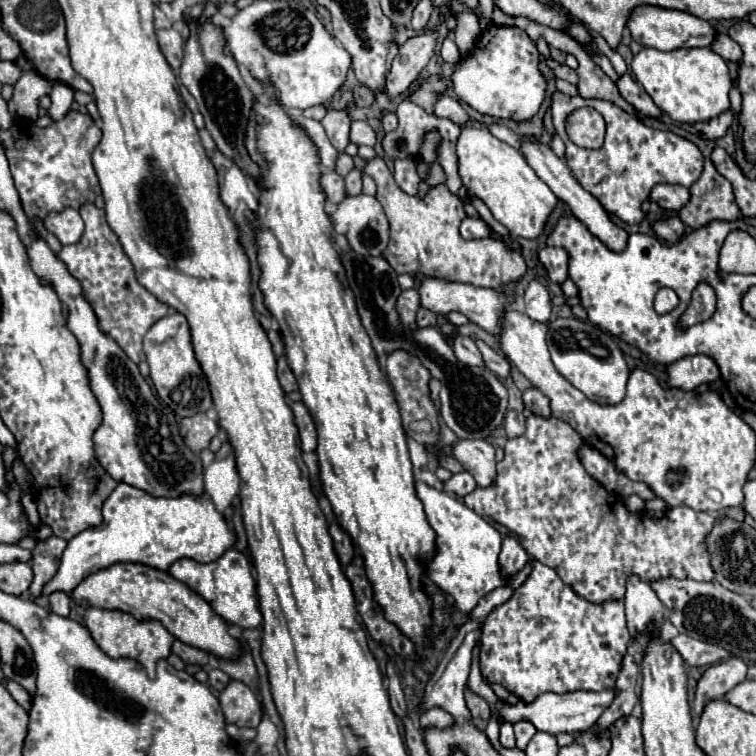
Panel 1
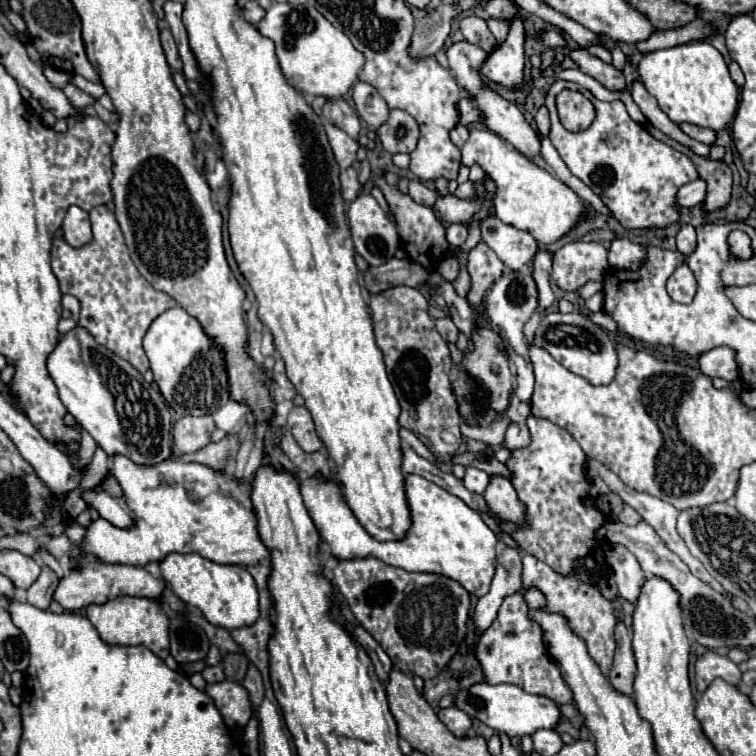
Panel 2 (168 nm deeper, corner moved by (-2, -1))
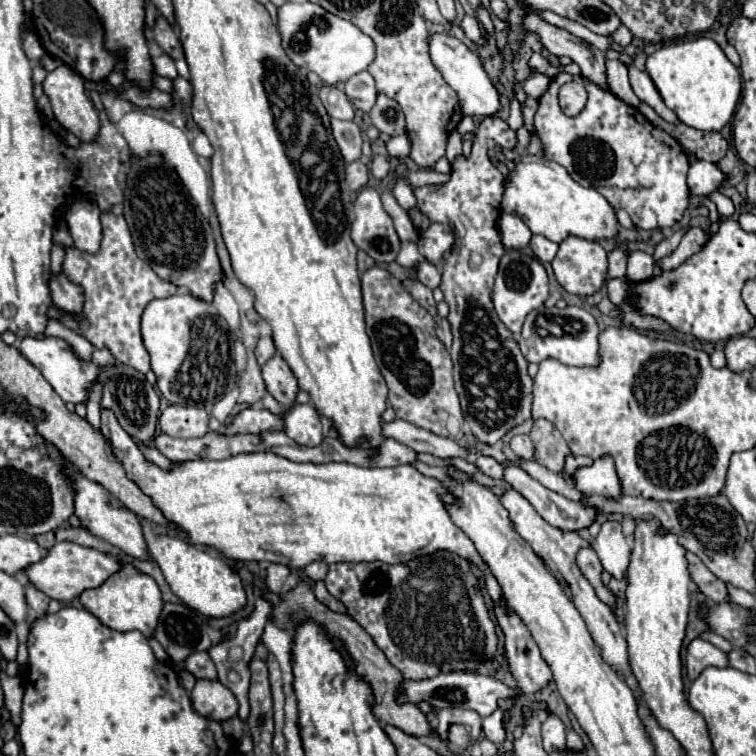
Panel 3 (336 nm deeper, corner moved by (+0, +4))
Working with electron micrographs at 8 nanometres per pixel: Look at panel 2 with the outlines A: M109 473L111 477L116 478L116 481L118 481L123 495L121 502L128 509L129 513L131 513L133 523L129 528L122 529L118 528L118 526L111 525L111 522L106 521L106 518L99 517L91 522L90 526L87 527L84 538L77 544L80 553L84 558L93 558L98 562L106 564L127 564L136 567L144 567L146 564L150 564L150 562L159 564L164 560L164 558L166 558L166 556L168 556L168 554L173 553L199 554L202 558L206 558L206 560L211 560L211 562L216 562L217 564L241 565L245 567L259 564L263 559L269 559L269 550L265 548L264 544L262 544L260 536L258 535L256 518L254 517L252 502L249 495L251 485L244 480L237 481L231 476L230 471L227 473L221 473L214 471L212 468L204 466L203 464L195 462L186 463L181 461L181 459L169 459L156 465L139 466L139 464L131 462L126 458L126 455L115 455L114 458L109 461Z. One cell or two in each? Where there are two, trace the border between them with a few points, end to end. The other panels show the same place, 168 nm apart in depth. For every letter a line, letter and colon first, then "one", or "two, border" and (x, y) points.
A: one

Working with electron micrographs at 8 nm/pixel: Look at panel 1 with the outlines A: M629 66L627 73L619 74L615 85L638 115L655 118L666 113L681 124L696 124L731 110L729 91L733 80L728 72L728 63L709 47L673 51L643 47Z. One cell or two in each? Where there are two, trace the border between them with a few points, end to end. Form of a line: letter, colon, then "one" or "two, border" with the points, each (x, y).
A: two, border (628, 71), (645, 91), (663, 112)

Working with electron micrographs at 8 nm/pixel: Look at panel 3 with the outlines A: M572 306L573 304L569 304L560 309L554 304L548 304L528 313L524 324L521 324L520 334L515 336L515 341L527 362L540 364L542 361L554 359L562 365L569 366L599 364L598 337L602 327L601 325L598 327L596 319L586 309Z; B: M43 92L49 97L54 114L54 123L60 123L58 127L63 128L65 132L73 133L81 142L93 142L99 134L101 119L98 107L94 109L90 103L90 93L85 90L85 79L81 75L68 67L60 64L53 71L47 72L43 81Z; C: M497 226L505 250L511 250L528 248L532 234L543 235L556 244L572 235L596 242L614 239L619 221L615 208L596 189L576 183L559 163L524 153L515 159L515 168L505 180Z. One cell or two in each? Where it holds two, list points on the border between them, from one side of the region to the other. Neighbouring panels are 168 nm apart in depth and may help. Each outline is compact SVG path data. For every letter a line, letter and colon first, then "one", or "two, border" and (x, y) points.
A: one
B: one
C: two, border (501, 212), (515, 214), (533, 233)

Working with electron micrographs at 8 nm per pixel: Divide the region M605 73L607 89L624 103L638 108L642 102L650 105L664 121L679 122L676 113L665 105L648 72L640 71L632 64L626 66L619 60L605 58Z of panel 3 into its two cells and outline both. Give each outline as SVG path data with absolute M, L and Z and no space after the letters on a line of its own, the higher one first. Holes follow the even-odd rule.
M605 58L605 73L607 89L624 103L638 108L641 101L632 91L627 66L619 60Z
M634 65L627 66L629 82L636 97L644 104L650 105L664 121L668 123L679 122L676 113L665 105L654 81L648 76L648 72L640 71Z

